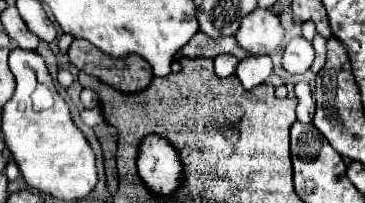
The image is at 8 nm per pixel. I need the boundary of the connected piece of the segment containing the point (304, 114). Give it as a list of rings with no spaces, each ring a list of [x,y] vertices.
[[[305,81],[295,85],[295,97],[297,97],[297,119],[301,123],[311,123],[315,115],[315,103],[313,103],[311,89]]]

